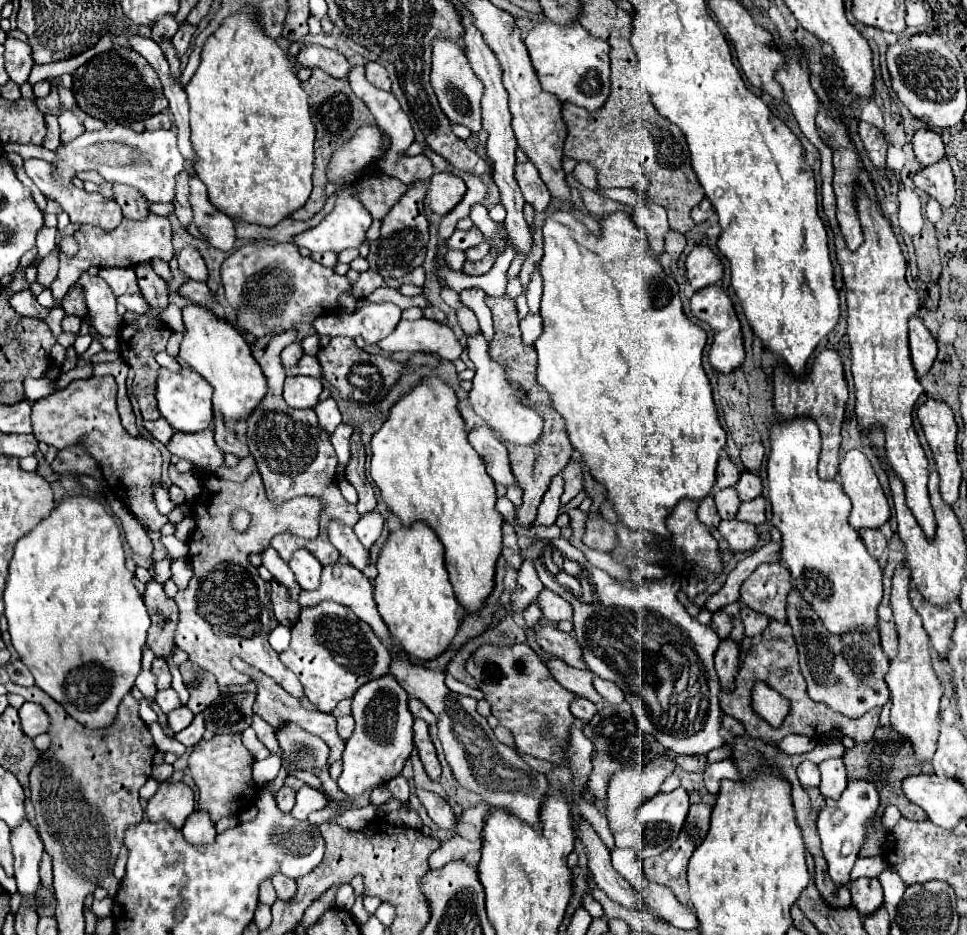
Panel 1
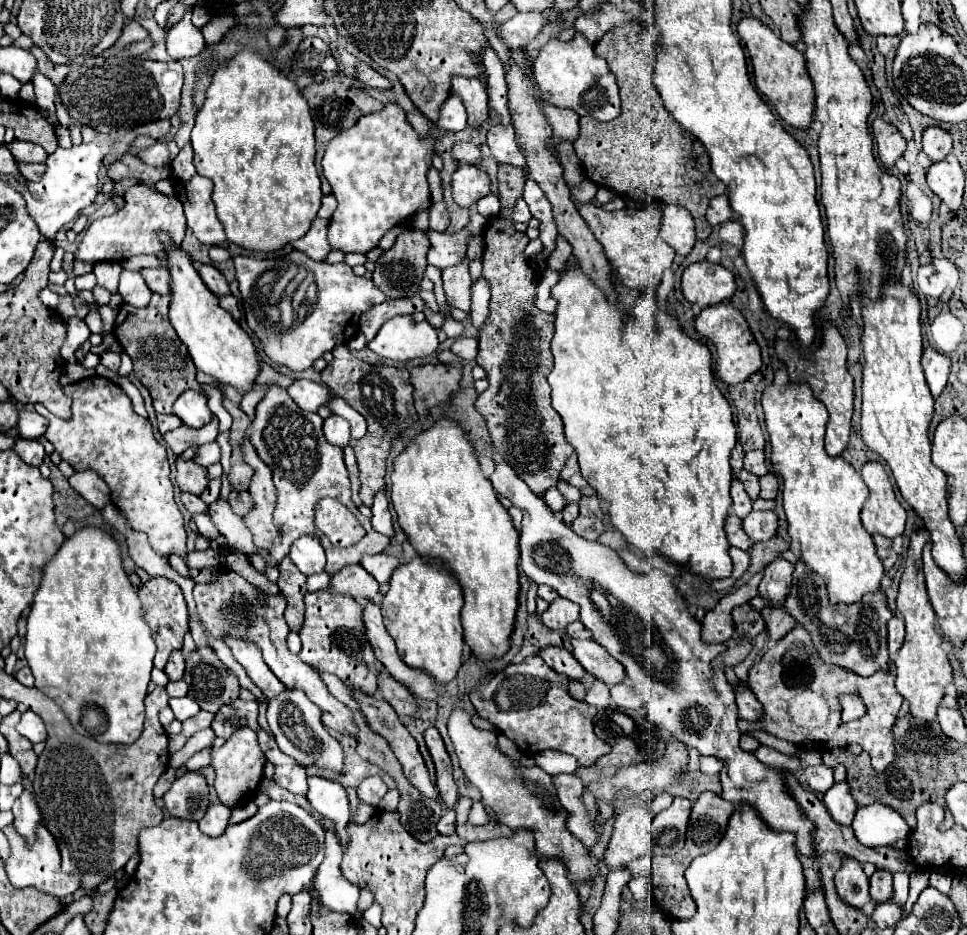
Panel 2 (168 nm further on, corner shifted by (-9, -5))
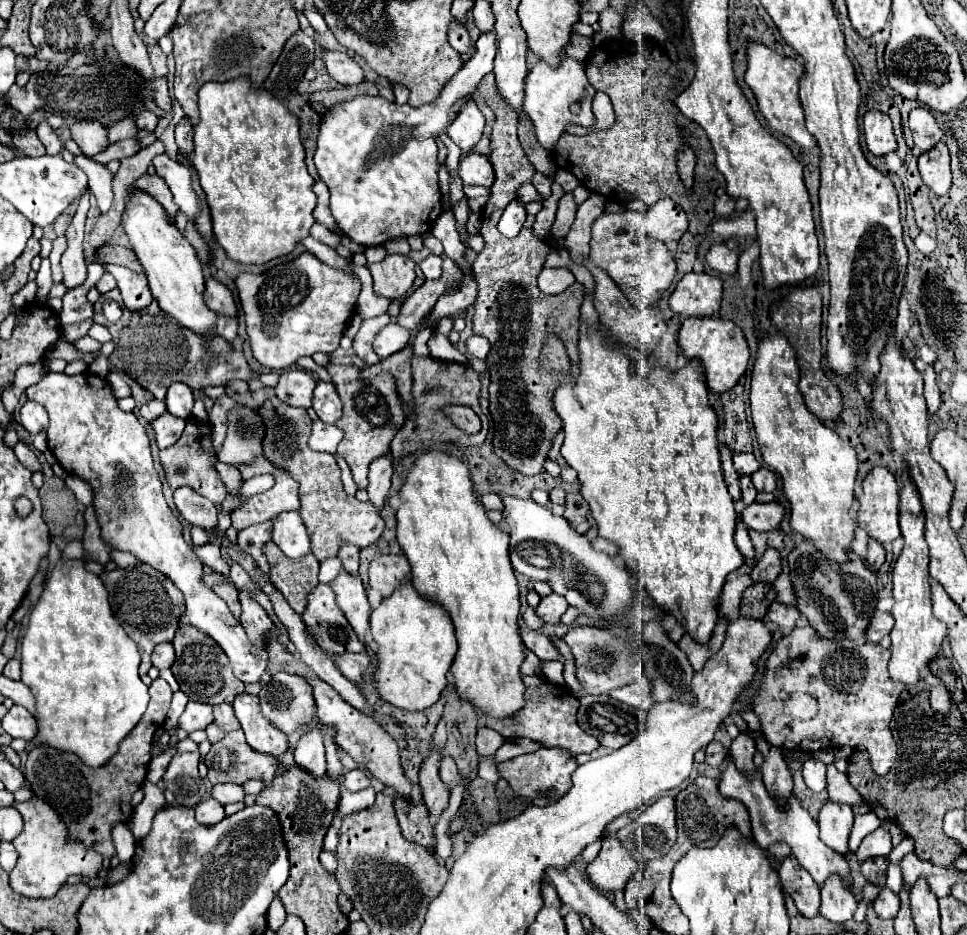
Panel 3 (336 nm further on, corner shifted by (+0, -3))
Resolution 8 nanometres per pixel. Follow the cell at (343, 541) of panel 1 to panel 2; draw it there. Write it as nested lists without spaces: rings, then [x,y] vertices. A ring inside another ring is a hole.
[[[365,554],[359,562],[379,584],[389,582],[393,570],[399,566],[399,560],[393,556],[385,556],[385,554]]]

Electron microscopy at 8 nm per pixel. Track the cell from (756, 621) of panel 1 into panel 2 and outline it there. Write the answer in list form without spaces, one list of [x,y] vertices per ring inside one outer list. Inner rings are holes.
[[[767,606],[761,610],[761,614],[763,614],[763,620],[765,620],[771,640],[781,640],[795,626],[795,620],[787,612],[783,612],[781,608]]]

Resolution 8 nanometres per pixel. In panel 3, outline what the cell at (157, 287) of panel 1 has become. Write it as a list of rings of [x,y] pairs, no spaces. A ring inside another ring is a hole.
[[[106,244],[98,250],[98,254],[102,256],[102,260],[106,264],[118,264],[118,266],[126,266],[134,272],[142,272],[142,266],[140,266],[138,258],[134,258],[134,252],[130,252],[130,248],[126,248],[126,246]]]

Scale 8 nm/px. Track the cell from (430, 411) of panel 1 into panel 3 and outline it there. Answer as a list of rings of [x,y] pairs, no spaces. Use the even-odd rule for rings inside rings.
[[[446,452],[422,454],[406,476],[400,488],[398,518],[398,544],[402,546],[412,566],[412,586],[422,598],[442,606],[454,624],[458,654],[452,664],[452,678],[456,692],[462,700],[470,702],[478,712],[494,718],[510,718],[524,706],[524,682],[520,666],[526,658],[526,648],[518,630],[520,598],[518,582],[508,558],[508,536],[496,528],[486,516],[486,510],[476,502],[468,468]]]

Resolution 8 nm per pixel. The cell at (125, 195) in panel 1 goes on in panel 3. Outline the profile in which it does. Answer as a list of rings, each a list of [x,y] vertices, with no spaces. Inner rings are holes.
[[[68,122],[68,130],[70,130],[70,138],[82,148],[82,152],[86,156],[98,154],[108,146],[108,136],[102,124],[98,122]]]

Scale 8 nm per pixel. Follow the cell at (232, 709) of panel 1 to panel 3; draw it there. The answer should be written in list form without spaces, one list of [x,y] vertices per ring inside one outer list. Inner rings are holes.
[[[218,704],[218,706],[214,706],[214,716],[216,716],[216,720],[210,724],[210,728],[206,728],[208,740],[212,744],[218,742],[218,740],[222,740],[228,732],[240,728],[240,724],[238,724],[238,720],[236,720],[230,704]]]

